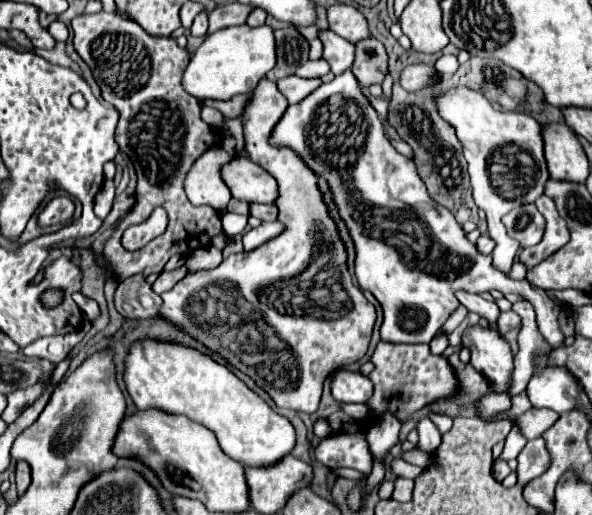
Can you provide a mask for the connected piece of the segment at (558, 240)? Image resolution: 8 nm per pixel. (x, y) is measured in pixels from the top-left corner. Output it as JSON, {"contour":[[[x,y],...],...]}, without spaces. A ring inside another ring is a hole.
{"contour":[[[541,196],[541,198],[537,198],[535,206],[545,216],[547,228],[545,228],[543,240],[537,246],[525,248],[521,252],[521,262],[525,262],[527,268],[531,268],[533,264],[549,258],[553,252],[557,252],[569,240],[569,228],[565,224],[565,220],[559,216],[553,200],[549,196]]]}

